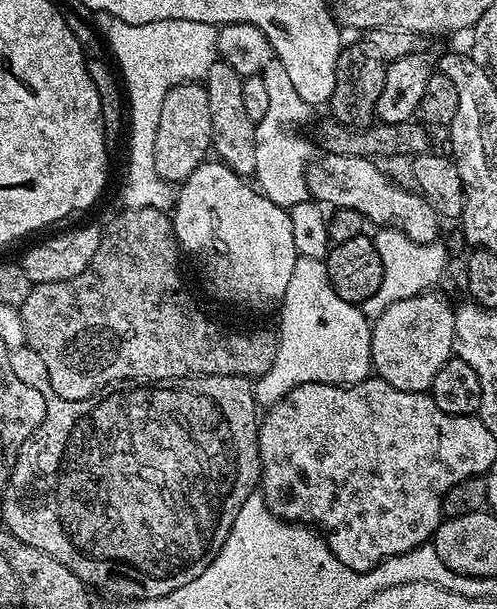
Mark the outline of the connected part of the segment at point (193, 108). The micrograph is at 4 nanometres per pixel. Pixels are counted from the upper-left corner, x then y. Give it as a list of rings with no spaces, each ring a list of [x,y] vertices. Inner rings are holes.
[[[203,84],[176,85],[162,99],[161,115],[154,138],[154,167],[165,183],[182,183],[209,156],[212,149],[210,99]]]

